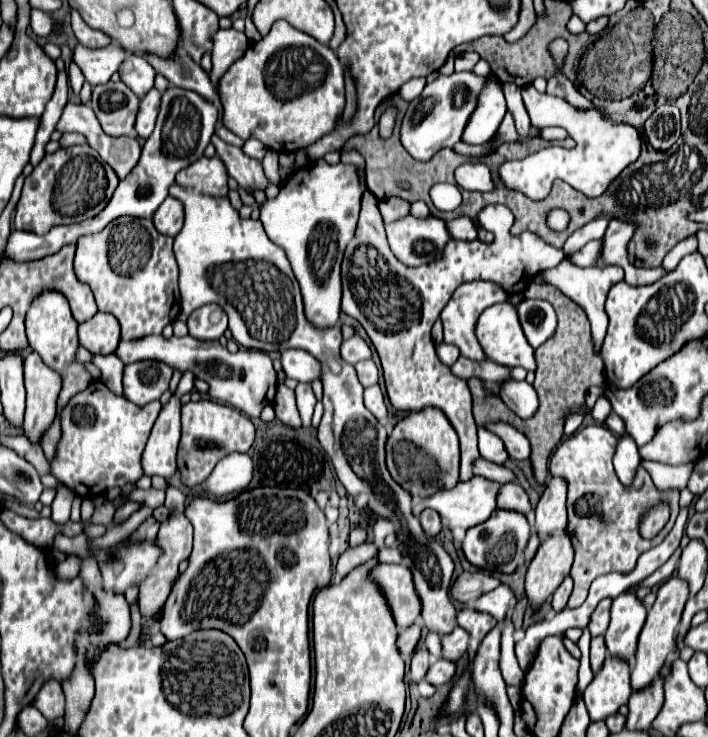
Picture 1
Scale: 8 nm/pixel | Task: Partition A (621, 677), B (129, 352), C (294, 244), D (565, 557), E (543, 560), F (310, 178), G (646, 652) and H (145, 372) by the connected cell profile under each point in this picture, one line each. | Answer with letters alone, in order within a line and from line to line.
A
B
C F
D E
G
H

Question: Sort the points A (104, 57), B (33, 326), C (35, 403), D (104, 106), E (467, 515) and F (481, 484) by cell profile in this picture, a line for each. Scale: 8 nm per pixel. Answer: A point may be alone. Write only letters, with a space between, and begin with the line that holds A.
A
B
C
D
E F

